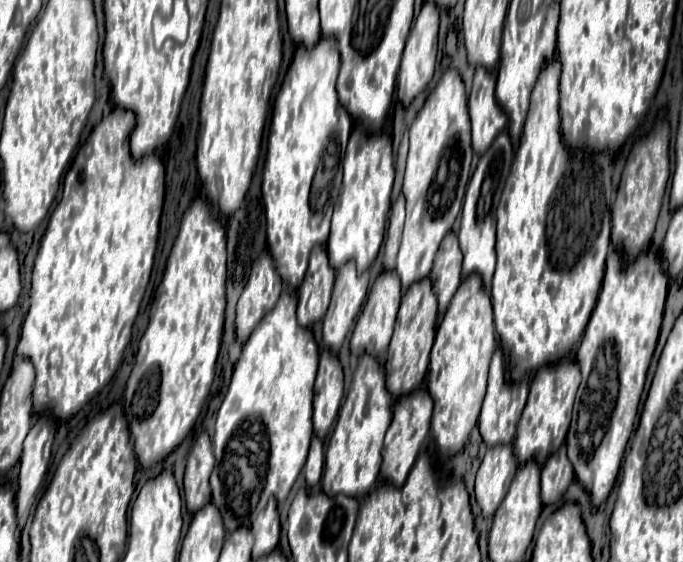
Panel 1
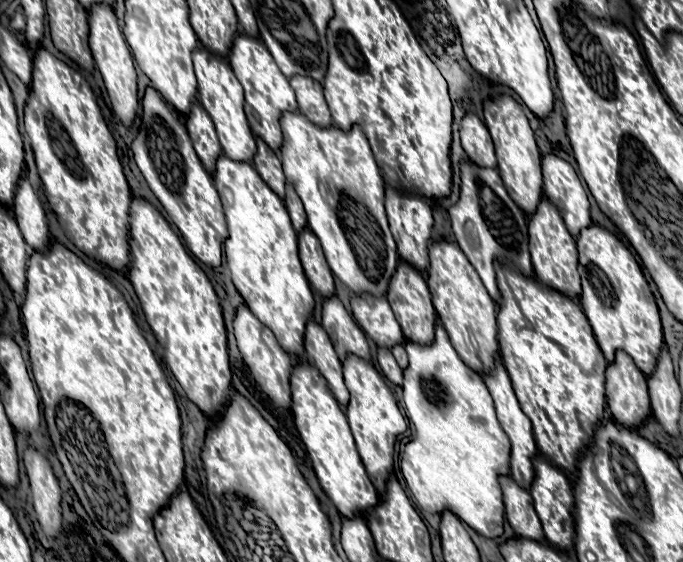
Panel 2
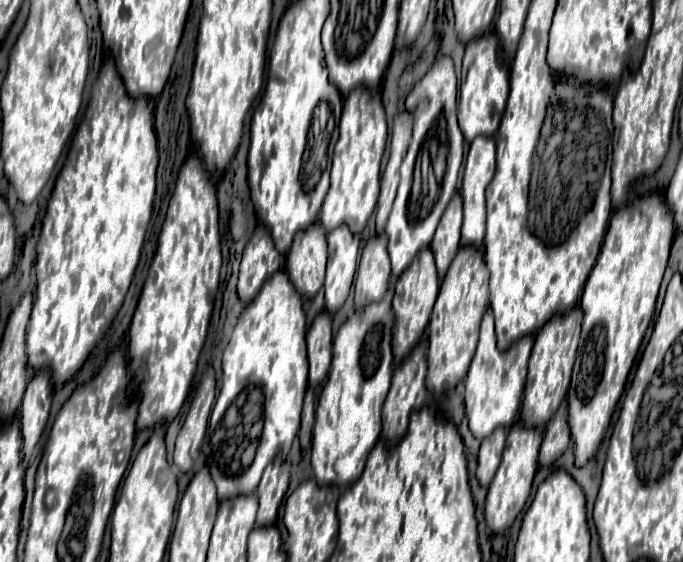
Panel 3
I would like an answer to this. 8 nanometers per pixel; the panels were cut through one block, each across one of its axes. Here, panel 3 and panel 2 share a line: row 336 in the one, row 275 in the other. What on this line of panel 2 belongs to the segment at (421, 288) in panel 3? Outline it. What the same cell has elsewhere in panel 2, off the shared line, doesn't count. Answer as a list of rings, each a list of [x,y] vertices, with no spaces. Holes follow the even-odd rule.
[[[402,262],[392,280],[390,280],[390,288],[388,288],[388,302],[394,310],[394,316],[398,320],[398,324],[402,326],[404,338],[408,342],[416,342],[416,344],[430,344],[434,340],[434,328],[436,328],[436,312],[432,306],[432,298],[428,292],[428,286],[422,278],[422,274],[412,268],[410,264]]]

